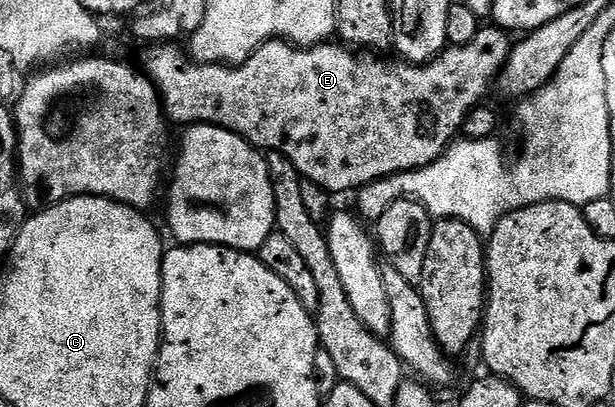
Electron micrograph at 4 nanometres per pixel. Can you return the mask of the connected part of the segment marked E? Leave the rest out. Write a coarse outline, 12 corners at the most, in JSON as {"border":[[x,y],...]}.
{"border":[[281,38],[239,65],[169,41],[143,70],[329,193],[421,171],[514,46],[429,63]]}

